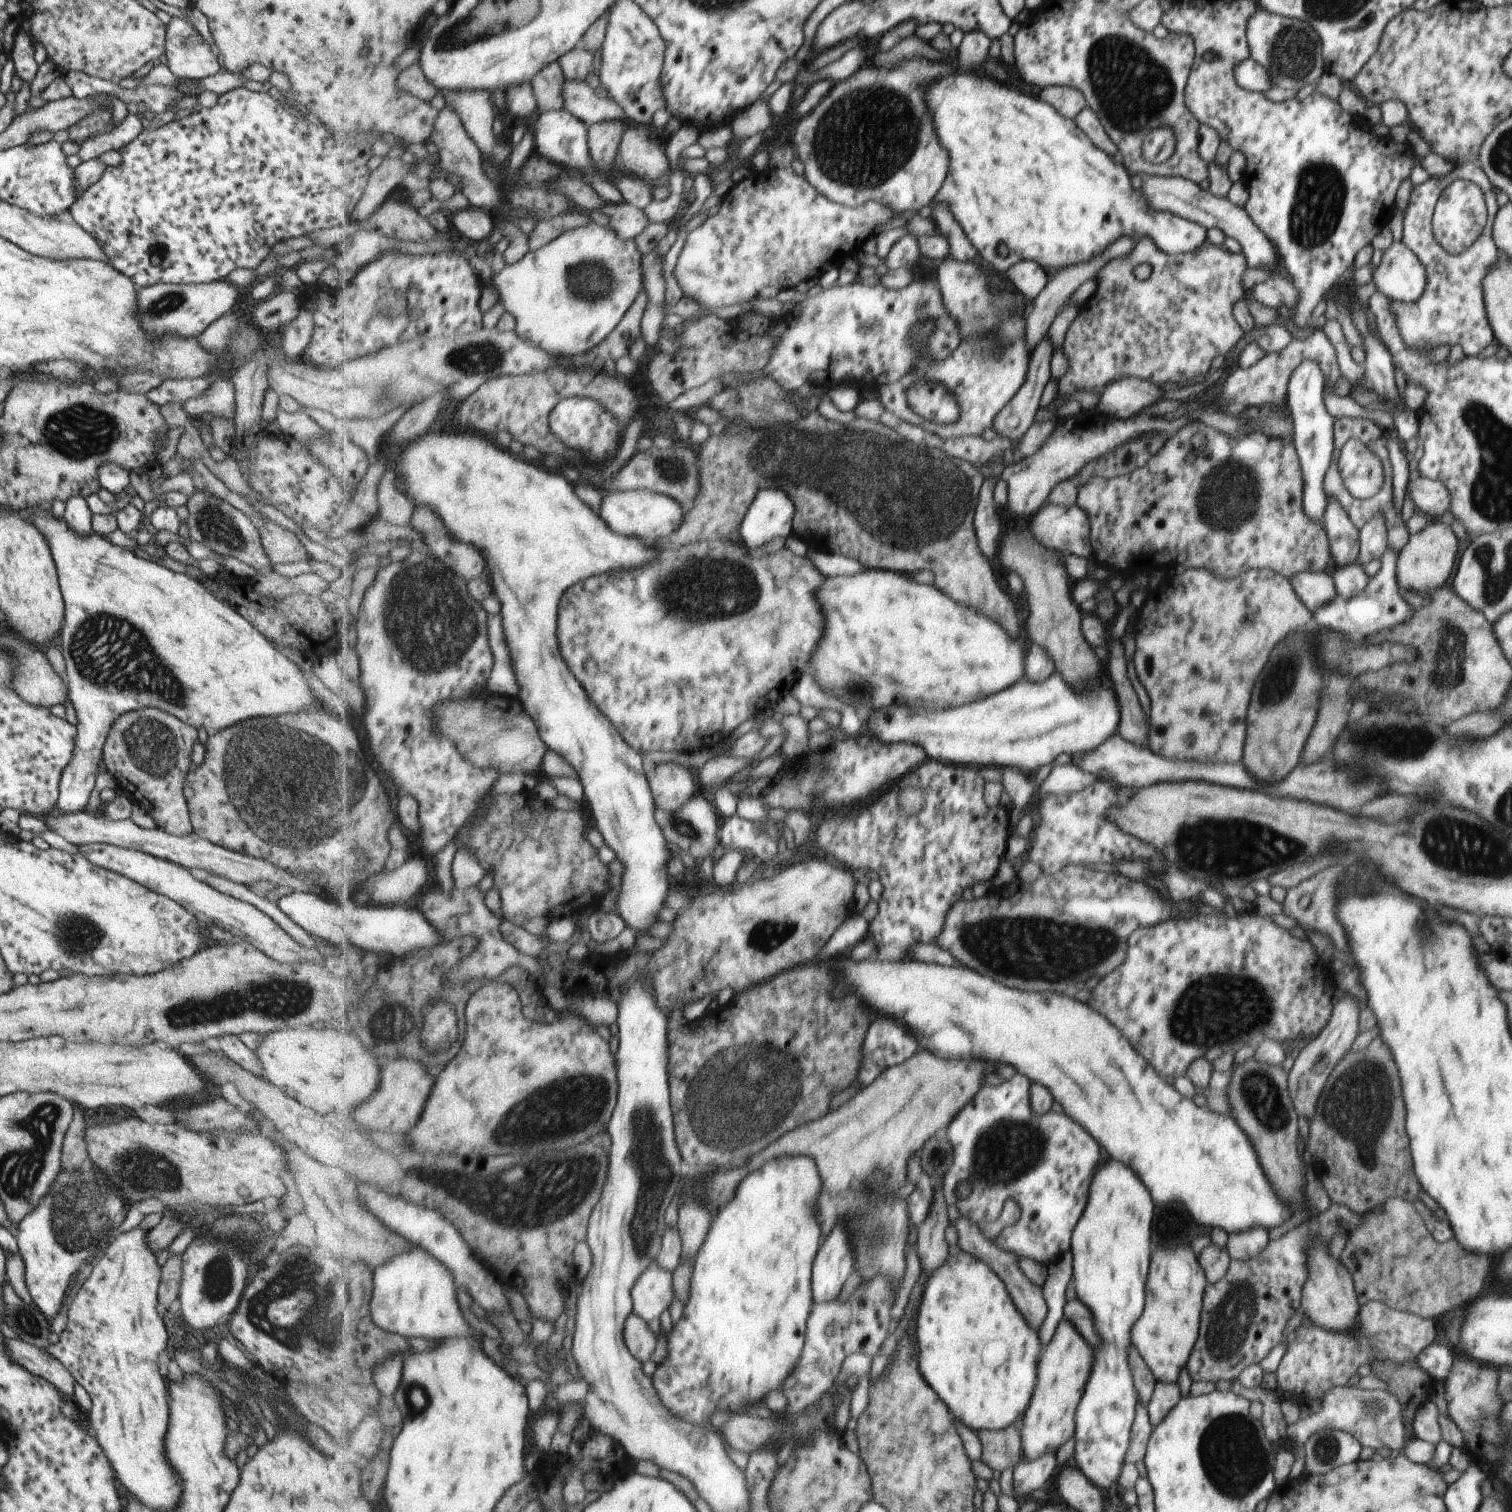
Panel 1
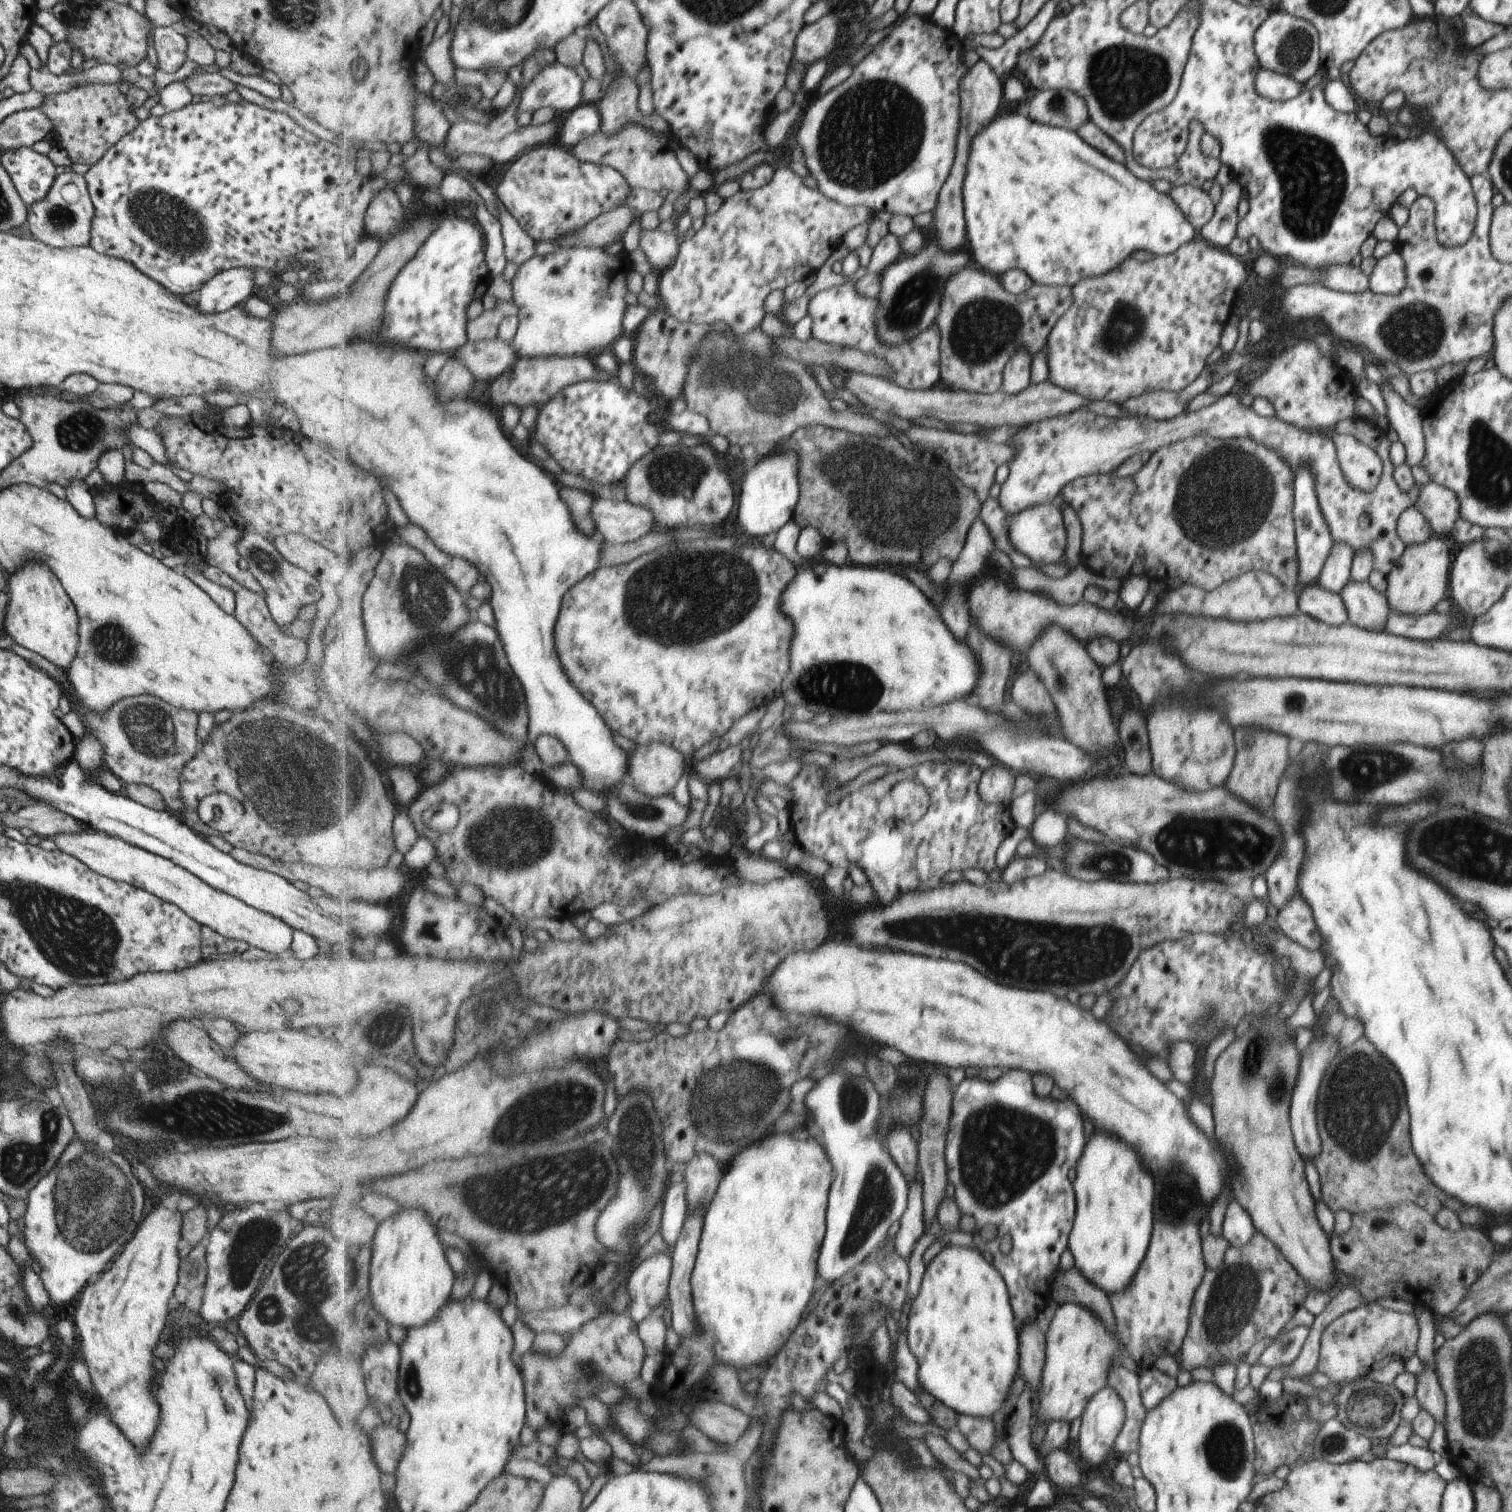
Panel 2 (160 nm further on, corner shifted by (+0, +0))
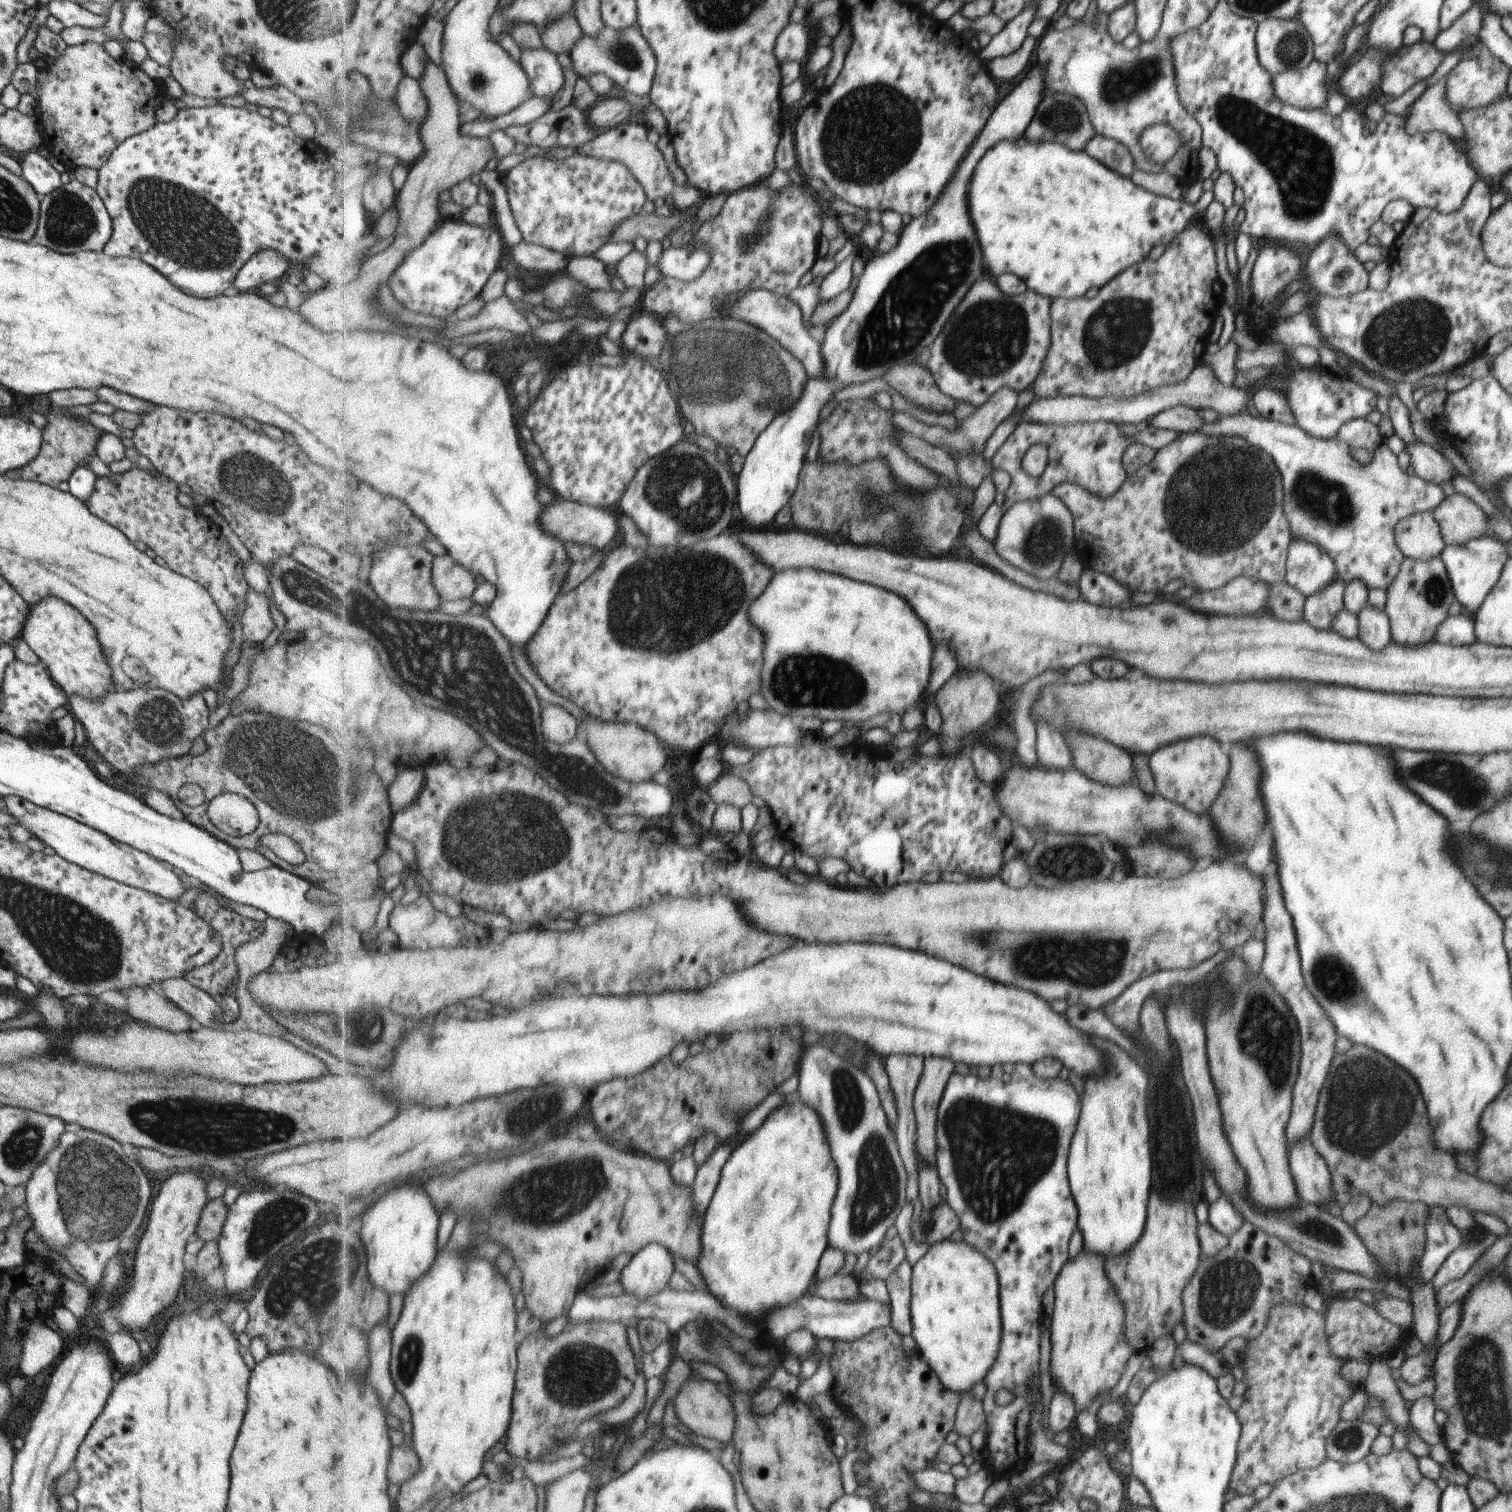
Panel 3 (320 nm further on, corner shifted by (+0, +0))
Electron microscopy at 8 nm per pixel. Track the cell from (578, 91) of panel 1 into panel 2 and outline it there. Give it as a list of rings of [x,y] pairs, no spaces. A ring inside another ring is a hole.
[[[559,61],[548,66],[546,72],[536,76],[527,86],[516,118],[524,112],[533,114],[544,107],[574,112],[587,104],[584,101],[585,82],[574,68],[564,66]]]

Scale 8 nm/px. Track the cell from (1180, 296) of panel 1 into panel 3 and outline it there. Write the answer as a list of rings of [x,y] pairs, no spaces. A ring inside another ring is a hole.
[[[1196,226],[1188,227],[1176,239],[1172,239],[1152,260],[1143,260],[1127,268],[1120,276],[1116,276],[1112,282],[1099,288],[1098,293],[1093,298],[1082,297],[1080,299],[1055,299],[1054,306],[1051,307],[1051,350],[1044,364],[1044,372],[1041,372],[1033,388],[1033,394],[1036,398],[1052,398],[1055,395],[1070,396],[1080,395],[1083,397],[1102,398],[1102,397],[1133,397],[1146,391],[1151,391],[1156,386],[1164,384],[1174,384],[1186,380],[1194,370],[1194,366],[1200,365],[1202,354],[1208,344],[1208,326],[1216,318],[1212,310],[1216,312],[1216,306],[1225,300],[1222,296],[1222,282],[1216,272],[1216,254],[1214,254],[1214,244]]]

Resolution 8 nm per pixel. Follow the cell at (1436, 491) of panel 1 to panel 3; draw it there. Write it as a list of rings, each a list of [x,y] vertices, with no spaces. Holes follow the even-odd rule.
[[[1464,494],[1447,496],[1433,511],[1446,545],[1466,544],[1487,534],[1489,521],[1484,510]]]

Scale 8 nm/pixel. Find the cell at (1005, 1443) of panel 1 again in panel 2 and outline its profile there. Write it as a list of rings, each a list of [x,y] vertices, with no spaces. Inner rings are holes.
[[[962,1415],[959,1420],[959,1430],[967,1438],[970,1446],[982,1454],[992,1454],[996,1444],[996,1424],[990,1418],[976,1418]]]

